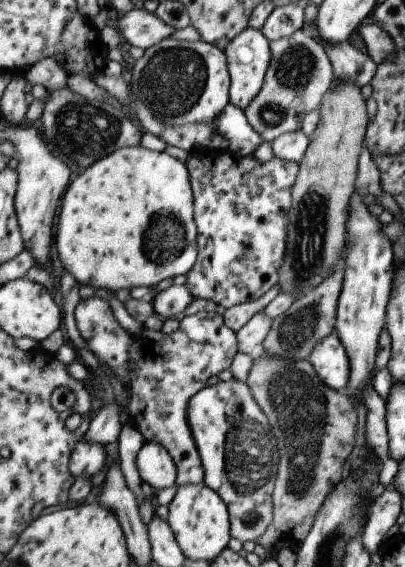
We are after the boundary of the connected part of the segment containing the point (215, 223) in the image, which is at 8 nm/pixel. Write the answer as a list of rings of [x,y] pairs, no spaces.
[[[206,147],[189,150],[183,163],[192,191],[192,216],[196,227],[196,260],[185,274],[184,286],[193,298],[213,301],[225,309],[256,300],[277,283],[277,271],[284,261],[288,213],[292,206],[290,189],[298,163],[275,156],[260,163],[253,154],[238,156],[228,148],[213,150]]]

